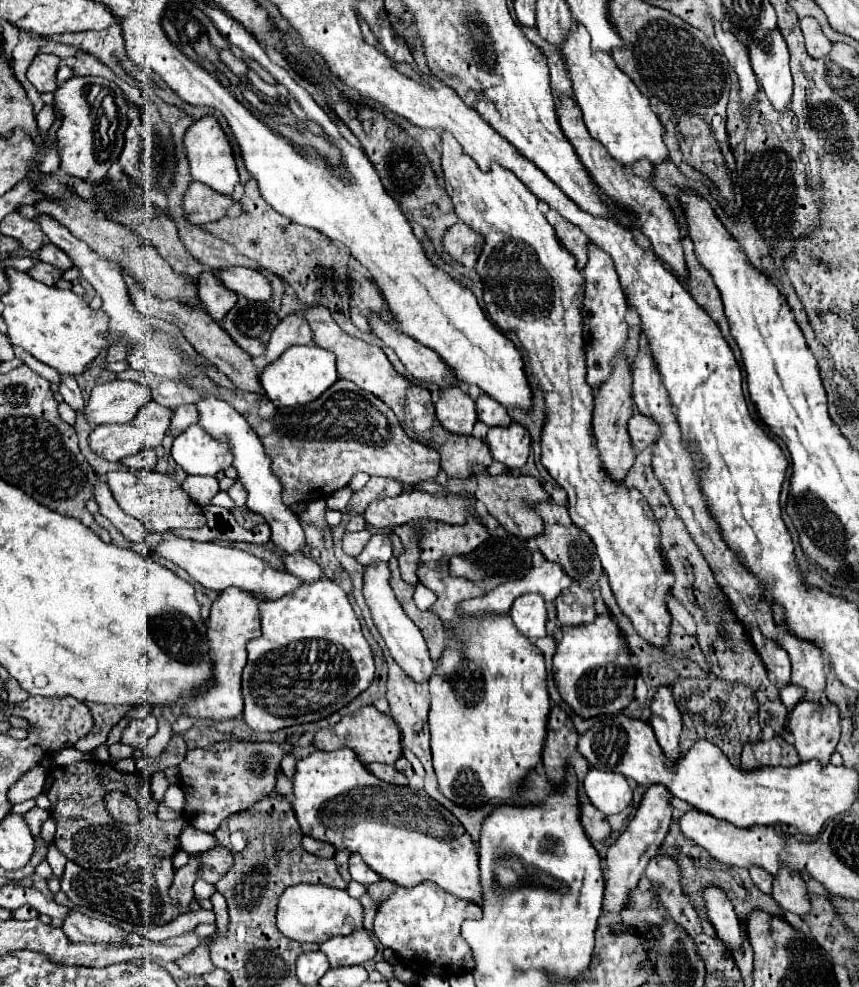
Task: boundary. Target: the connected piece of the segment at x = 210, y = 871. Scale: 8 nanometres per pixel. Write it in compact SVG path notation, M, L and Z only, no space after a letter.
M214 846L206 852L200 852L200 872L198 878L216 884L216 880L220 880L224 876L224 872L228 872L228 868L232 866L232 852L228 852L222 846Z

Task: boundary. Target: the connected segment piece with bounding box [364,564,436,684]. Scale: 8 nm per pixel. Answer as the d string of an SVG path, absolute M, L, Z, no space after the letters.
M374 564L374 566L368 566L366 572L364 572L364 598L366 598L366 604L370 606L370 612L372 612L372 618L374 618L374 624L378 628L378 632L382 634L392 658L396 660L396 664L416 682L416 684L426 684L432 676L434 676L434 670L436 670L436 664L432 662L430 658L430 652L426 648L426 642L422 638L422 632L420 628L404 614L404 610L400 608L390 584L388 584L388 578L390 578L390 572L388 572L388 564Z

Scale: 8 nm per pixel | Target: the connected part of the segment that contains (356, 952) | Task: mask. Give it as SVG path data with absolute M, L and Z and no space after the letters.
M364 928L352 932L350 936L338 936L326 940L324 944L320 944L320 950L328 956L332 968L364 964L372 960L376 954L376 946Z

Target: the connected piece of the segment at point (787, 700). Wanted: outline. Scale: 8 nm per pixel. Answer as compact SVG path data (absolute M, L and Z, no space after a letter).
M788 684L788 688L780 690L780 700L782 704L788 708L788 712L794 708L794 704L798 704L804 698L804 690L796 688L794 684Z

